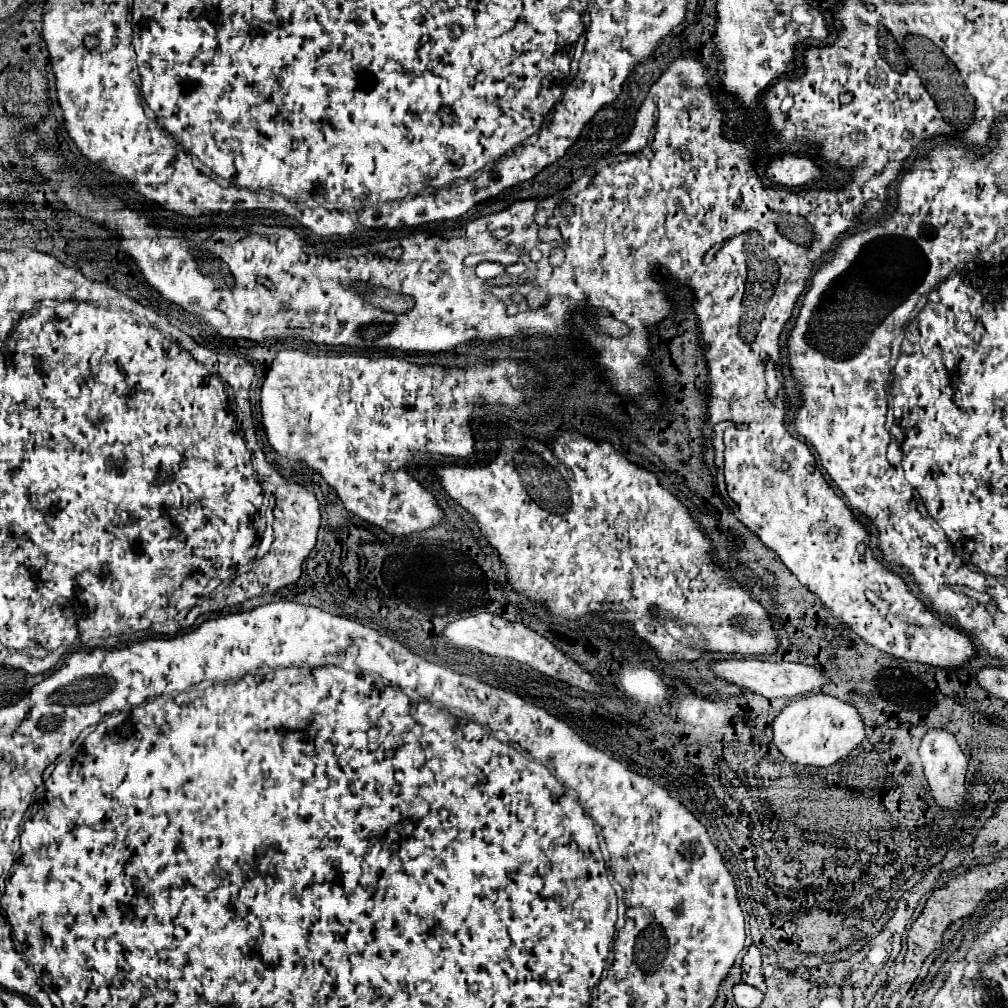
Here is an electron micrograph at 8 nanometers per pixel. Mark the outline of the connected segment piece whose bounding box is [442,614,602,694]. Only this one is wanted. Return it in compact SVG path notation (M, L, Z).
M474 614L474 616L450 622L444 628L442 634L450 642L454 642L456 646L468 646L468 648L476 648L476 650L480 650L484 654L490 654L490 656L504 656L504 658L512 658L512 660L518 660L518 662L526 662L528 666L532 666L532 668L556 678L556 680L568 682L572 686L580 686L582 690L586 690L590 694L602 694L600 686L594 682L594 678L584 668L580 668L572 658L564 656L544 636L528 630L522 624L504 620L500 616L492 616L492 614Z

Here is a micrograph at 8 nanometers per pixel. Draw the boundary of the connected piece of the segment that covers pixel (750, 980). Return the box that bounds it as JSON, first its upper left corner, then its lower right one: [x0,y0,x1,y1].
[742,944,766,992]

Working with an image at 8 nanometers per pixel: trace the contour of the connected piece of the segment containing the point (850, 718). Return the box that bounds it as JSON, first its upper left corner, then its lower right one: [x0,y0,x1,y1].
[772,694,864,766]

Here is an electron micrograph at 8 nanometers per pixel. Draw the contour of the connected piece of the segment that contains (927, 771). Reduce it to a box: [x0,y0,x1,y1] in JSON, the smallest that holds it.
[920,730,968,814]

